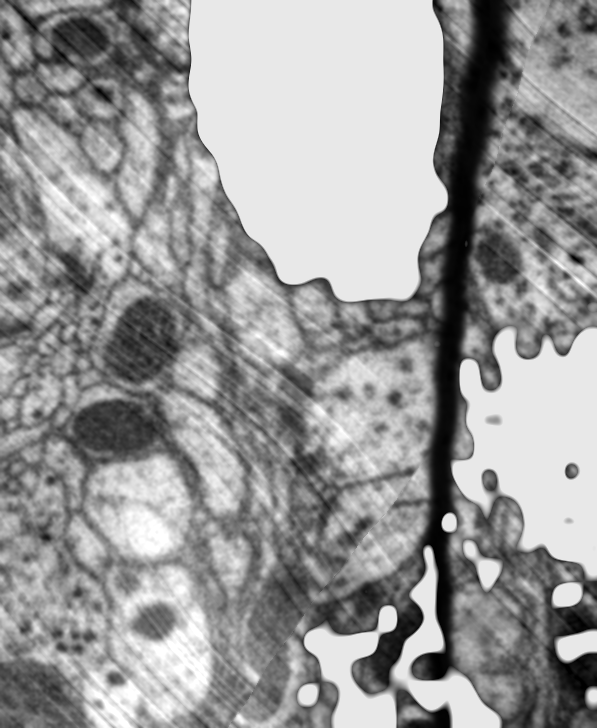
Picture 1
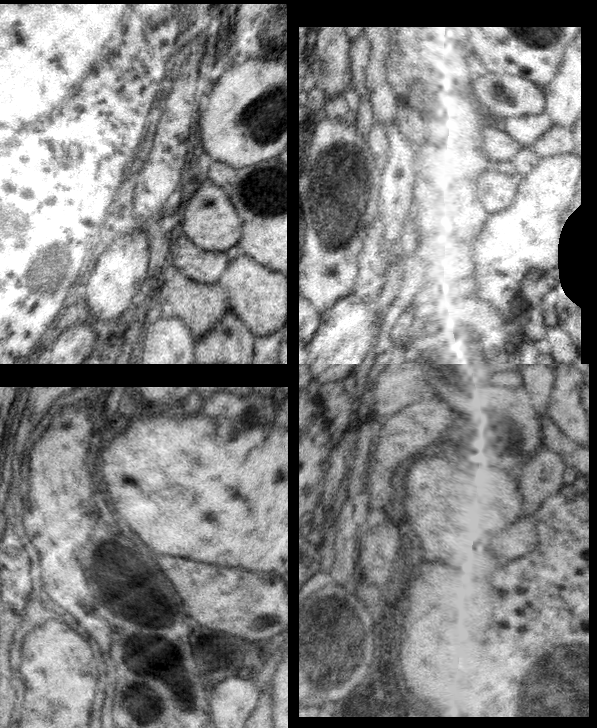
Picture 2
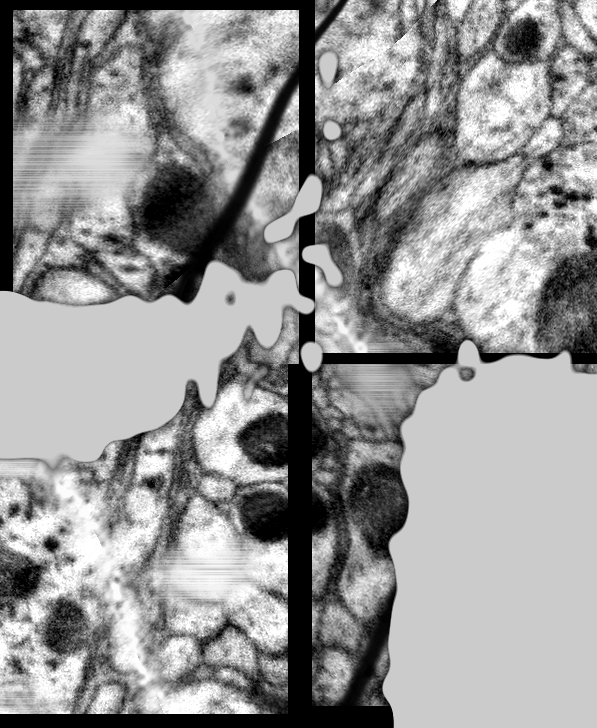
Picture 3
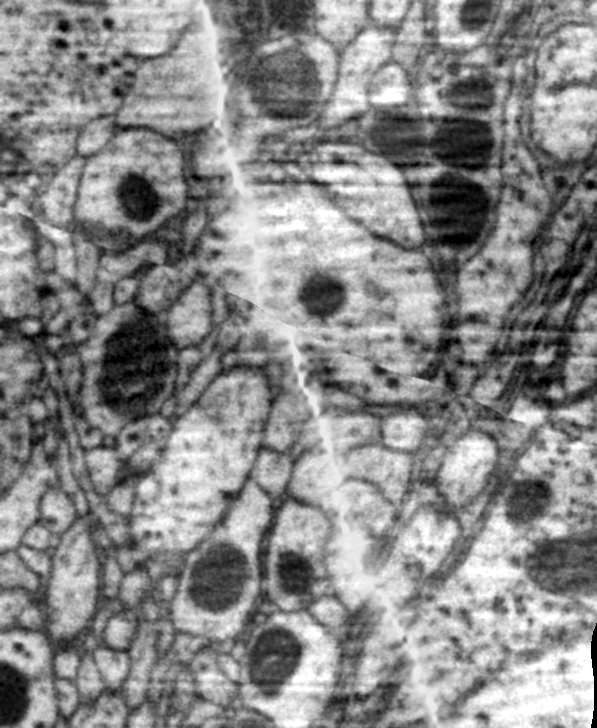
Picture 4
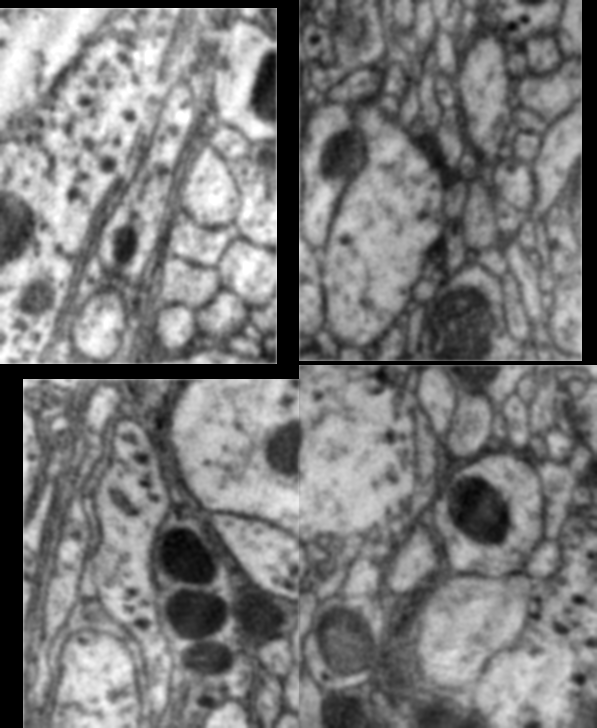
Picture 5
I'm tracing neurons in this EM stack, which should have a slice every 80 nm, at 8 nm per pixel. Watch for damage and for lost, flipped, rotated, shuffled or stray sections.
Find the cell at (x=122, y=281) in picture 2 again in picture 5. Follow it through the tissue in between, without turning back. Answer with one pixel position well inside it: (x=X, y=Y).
(x=99, y=329)

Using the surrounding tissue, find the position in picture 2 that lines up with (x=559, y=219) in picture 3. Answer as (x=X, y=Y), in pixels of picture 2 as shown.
(x=541, y=617)

